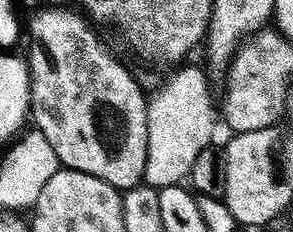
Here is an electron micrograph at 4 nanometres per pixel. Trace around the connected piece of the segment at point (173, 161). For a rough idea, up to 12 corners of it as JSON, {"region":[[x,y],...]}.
{"region":[[178,67],[148,99],[144,183],[182,183],[213,143],[204,72]]}

